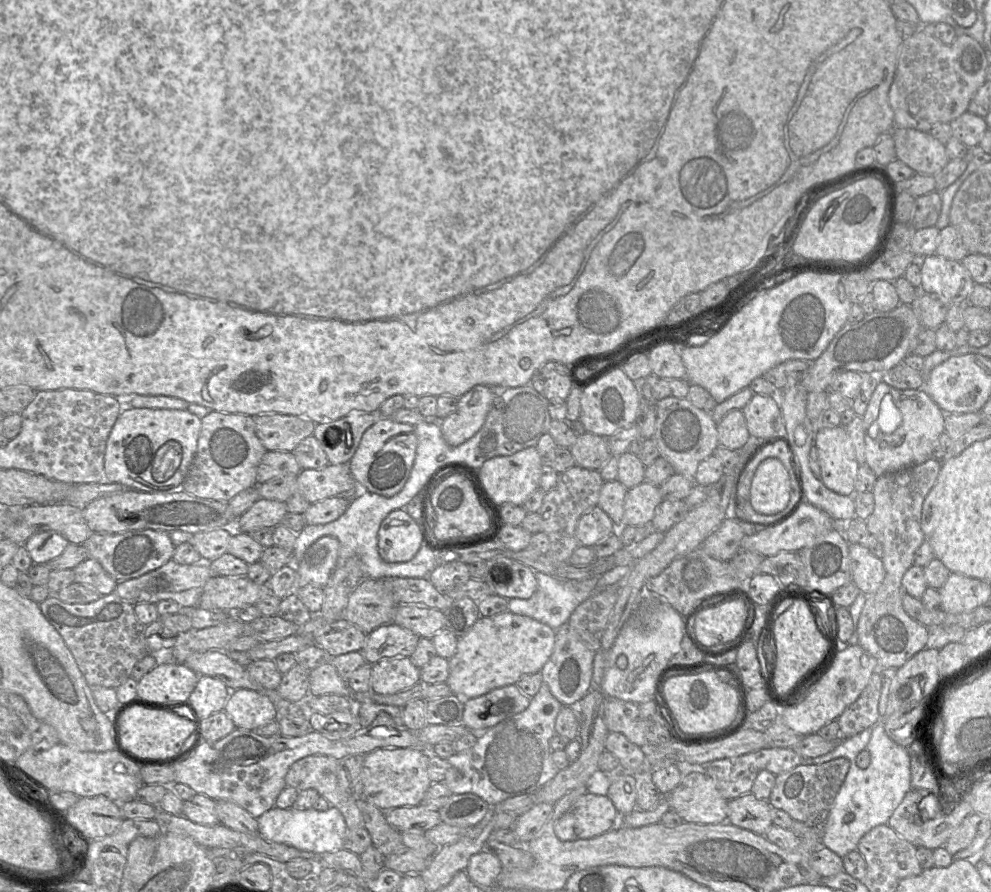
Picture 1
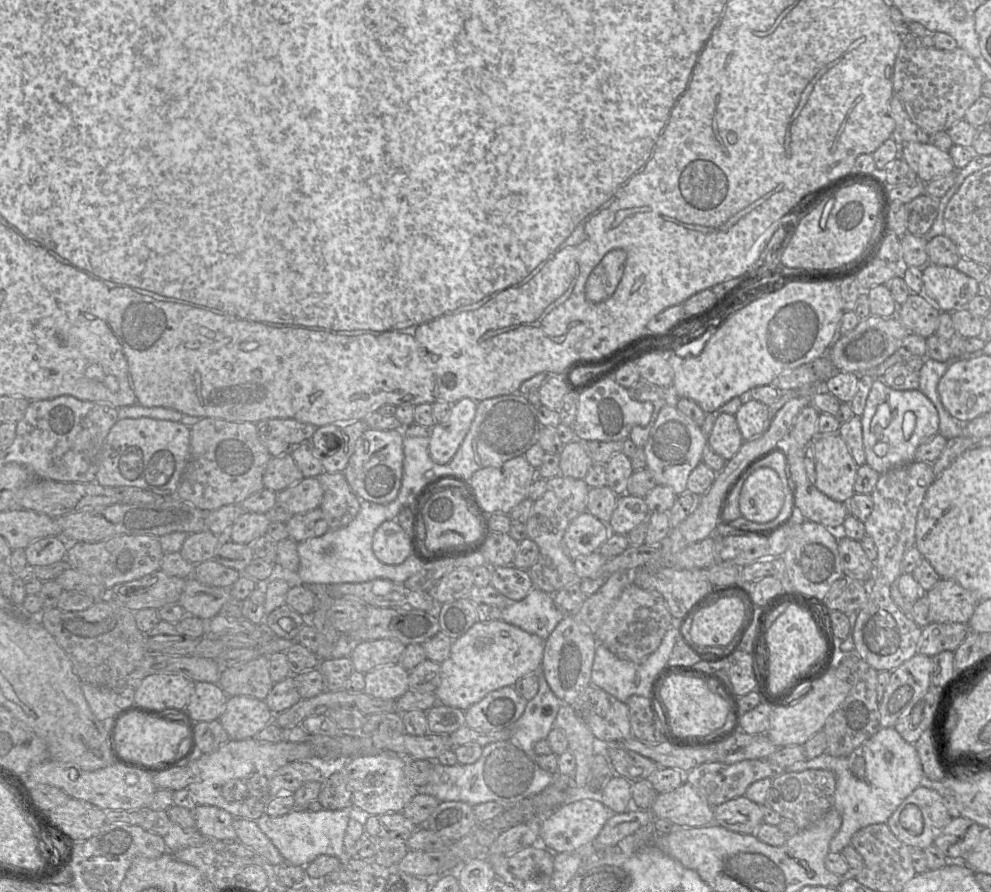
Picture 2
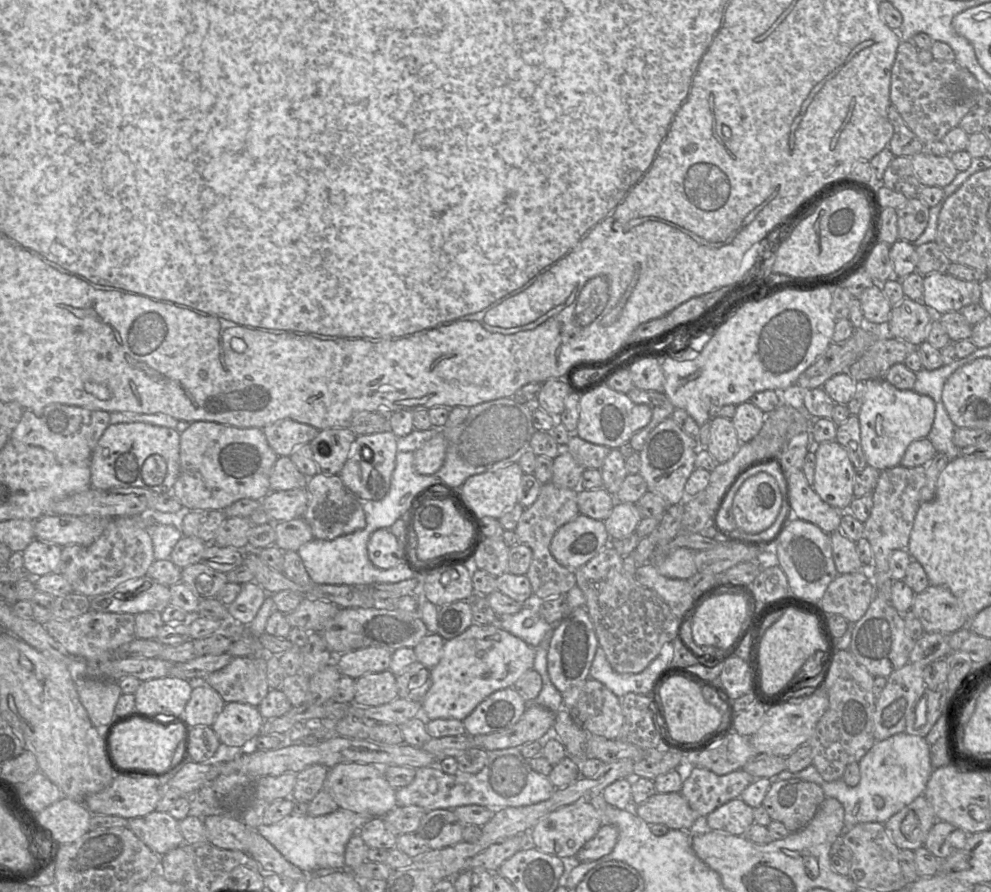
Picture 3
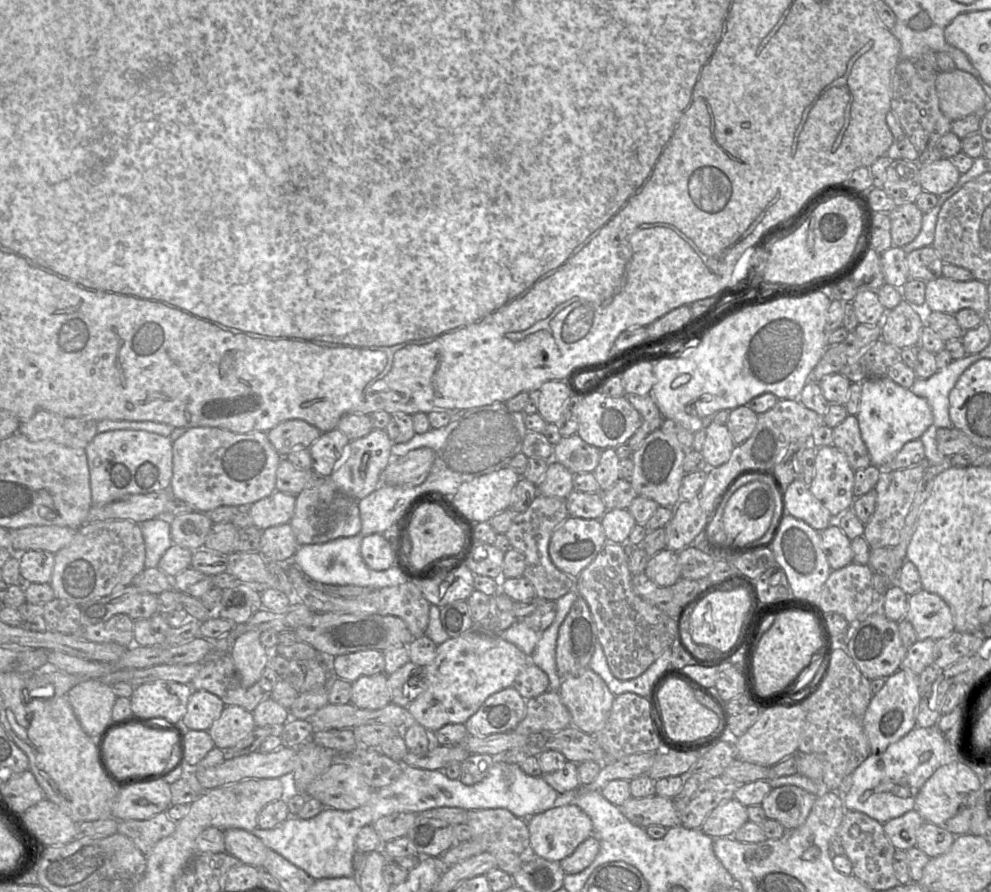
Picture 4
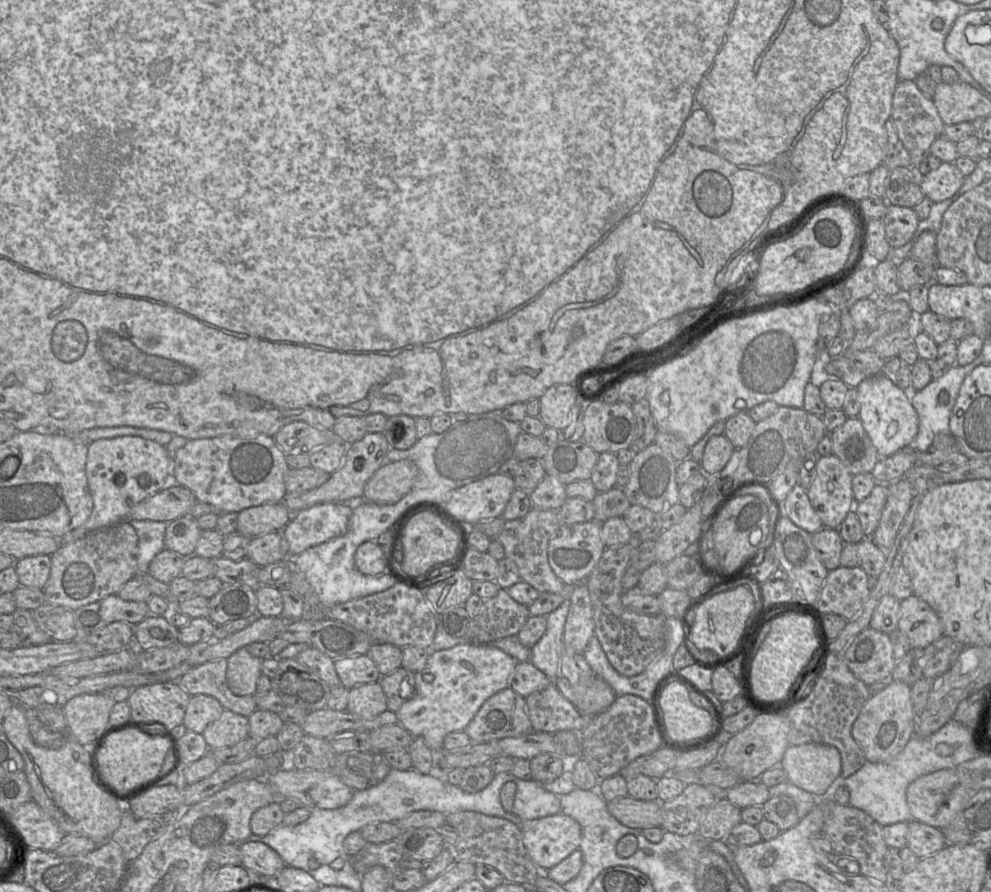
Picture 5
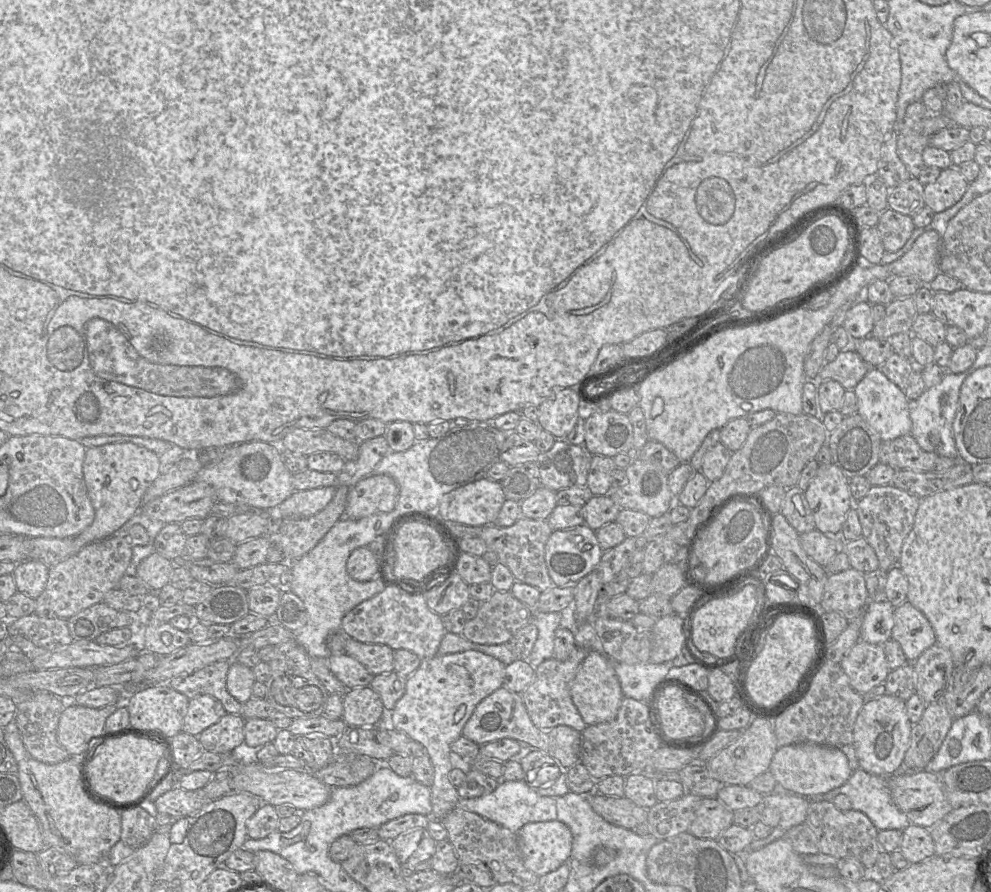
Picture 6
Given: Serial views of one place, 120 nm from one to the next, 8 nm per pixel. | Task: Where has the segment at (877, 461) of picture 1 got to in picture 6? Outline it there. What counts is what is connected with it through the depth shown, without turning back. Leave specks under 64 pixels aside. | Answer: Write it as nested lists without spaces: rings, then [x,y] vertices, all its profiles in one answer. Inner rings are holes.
[[[870,368],[853,391],[857,397],[857,413],[878,433],[883,442],[911,433],[910,401],[904,390],[891,382],[878,368]]]

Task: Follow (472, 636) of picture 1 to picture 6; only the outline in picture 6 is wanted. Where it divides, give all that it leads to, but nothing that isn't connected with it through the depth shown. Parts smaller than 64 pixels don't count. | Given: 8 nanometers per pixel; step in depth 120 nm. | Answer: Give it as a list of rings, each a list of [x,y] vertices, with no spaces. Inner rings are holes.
[[[477,650],[435,655],[422,659],[419,668],[407,678],[406,691],[397,701],[391,712],[386,712],[386,725],[404,732],[413,740],[422,744],[434,768],[434,779],[431,789],[432,818],[441,820],[451,812],[460,799],[457,788],[449,781],[449,772],[453,769],[450,761],[452,743],[462,735],[462,729],[471,717],[476,706],[494,691],[503,687],[505,667],[501,661],[493,656]]]

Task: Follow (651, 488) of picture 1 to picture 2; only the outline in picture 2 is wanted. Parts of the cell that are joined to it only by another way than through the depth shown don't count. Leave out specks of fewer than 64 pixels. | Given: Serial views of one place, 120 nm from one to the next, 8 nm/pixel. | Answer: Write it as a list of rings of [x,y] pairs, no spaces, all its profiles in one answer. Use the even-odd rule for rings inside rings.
[[[625,493],[618,497],[609,528],[613,533],[628,535],[640,523],[646,521],[649,515],[644,498]]]

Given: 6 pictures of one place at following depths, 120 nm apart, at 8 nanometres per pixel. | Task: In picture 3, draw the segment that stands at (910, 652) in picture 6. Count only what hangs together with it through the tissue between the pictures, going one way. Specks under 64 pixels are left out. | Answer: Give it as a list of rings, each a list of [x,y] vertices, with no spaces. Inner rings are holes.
[[[929,585],[923,592],[915,594],[911,610],[920,620],[926,633],[954,633],[968,625],[968,619],[959,600],[942,586]]]

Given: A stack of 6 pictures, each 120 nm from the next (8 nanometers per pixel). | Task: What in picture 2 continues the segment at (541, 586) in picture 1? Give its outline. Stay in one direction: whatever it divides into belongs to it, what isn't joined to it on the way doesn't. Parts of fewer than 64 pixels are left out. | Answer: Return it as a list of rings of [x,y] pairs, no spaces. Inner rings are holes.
[[[533,587],[524,599],[515,601],[502,609],[501,620],[515,625],[526,632],[536,634],[546,640],[565,615],[566,614],[554,604],[553,594]]]

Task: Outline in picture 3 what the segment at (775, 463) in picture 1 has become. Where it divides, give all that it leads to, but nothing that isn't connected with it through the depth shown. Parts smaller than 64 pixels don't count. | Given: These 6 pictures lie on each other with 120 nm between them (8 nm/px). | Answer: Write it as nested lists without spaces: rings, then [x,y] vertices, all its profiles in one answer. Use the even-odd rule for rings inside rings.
[[[760,472],[747,478],[736,492],[732,515],[736,527],[747,534],[770,528],[782,504],[779,485],[773,476]]]

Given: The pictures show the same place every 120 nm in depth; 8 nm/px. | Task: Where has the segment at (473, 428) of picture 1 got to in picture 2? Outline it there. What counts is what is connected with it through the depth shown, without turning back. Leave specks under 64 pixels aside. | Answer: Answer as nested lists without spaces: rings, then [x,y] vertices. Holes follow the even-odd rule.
[[[470,398],[457,401],[447,419],[430,429],[429,455],[435,463],[446,464],[453,458],[470,429],[478,402]]]

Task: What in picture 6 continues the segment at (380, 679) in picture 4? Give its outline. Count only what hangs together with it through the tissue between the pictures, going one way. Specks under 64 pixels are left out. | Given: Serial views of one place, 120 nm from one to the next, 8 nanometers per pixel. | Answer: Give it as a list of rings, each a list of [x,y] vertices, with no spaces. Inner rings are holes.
[[[370,686],[349,689],[343,696],[343,717],[348,727],[374,726],[384,718],[380,695]]]

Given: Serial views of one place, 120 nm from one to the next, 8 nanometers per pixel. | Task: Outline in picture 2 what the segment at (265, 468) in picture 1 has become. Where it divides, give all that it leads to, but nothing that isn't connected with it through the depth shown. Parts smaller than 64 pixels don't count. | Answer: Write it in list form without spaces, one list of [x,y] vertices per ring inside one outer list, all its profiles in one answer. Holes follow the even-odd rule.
[[[291,454],[272,456],[263,475],[265,488],[276,493],[304,478]]]

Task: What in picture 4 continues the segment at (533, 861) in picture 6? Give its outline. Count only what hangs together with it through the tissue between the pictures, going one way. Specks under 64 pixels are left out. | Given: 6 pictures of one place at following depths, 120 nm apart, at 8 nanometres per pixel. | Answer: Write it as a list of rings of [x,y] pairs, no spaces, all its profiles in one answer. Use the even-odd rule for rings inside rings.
[[[573,803],[553,807],[525,820],[527,820],[530,845],[535,855],[548,861],[560,862],[593,834],[590,817]]]

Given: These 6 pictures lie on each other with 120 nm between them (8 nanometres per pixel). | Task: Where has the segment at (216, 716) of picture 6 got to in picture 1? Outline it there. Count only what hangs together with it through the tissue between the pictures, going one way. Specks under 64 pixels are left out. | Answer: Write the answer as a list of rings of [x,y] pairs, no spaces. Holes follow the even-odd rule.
[[[199,675],[188,700],[196,717],[201,721],[214,713],[224,711],[227,686],[217,678]]]

